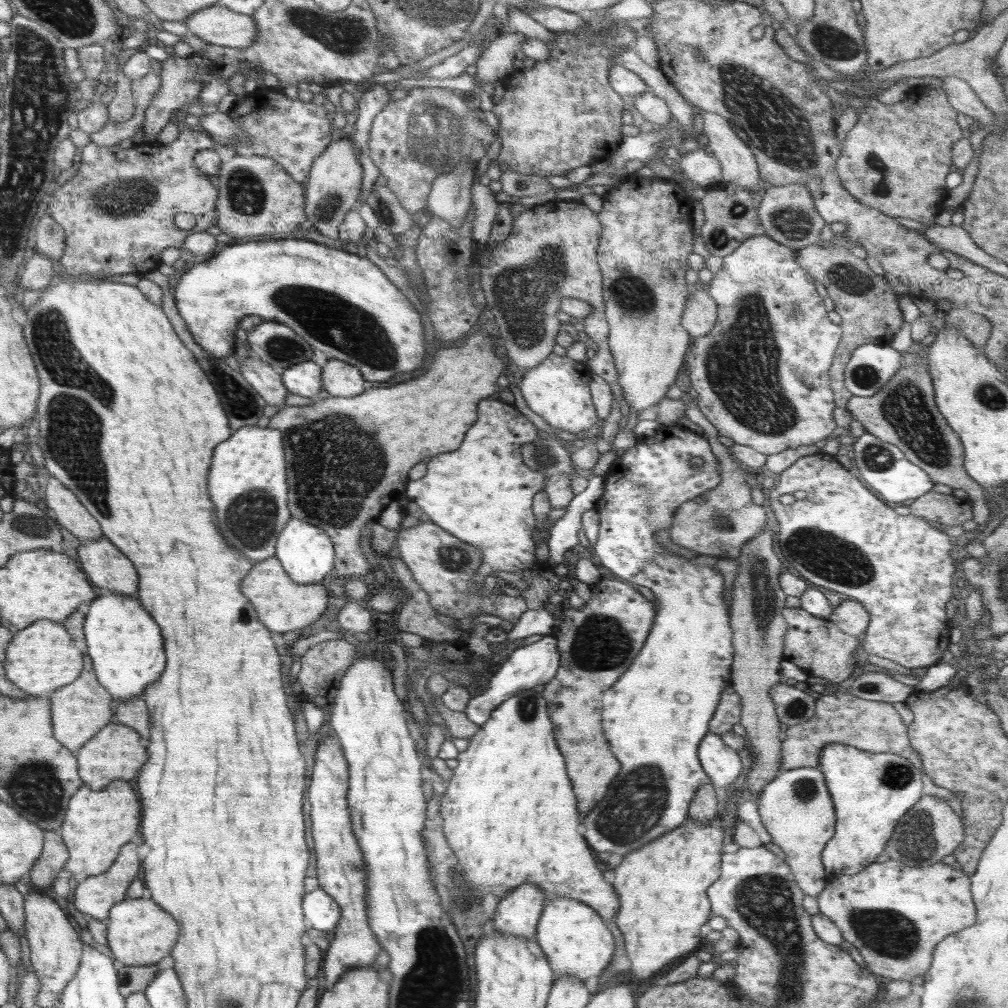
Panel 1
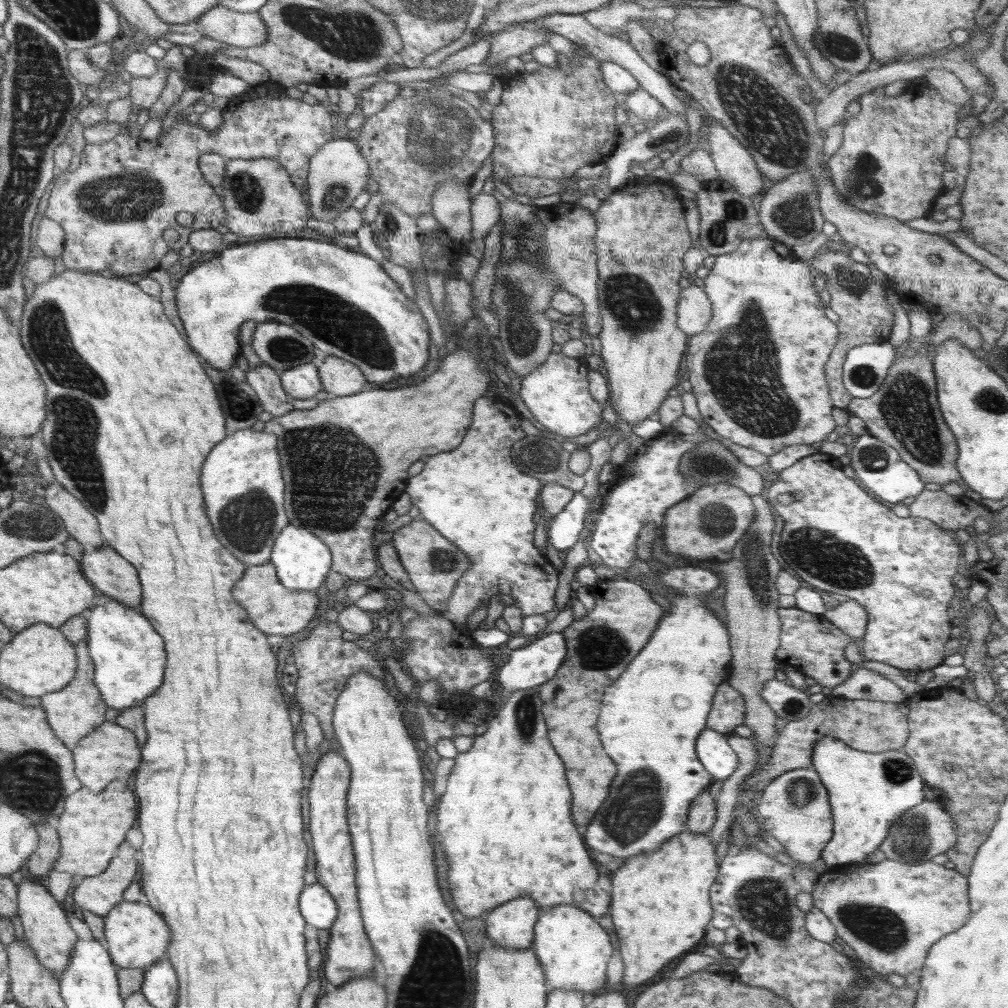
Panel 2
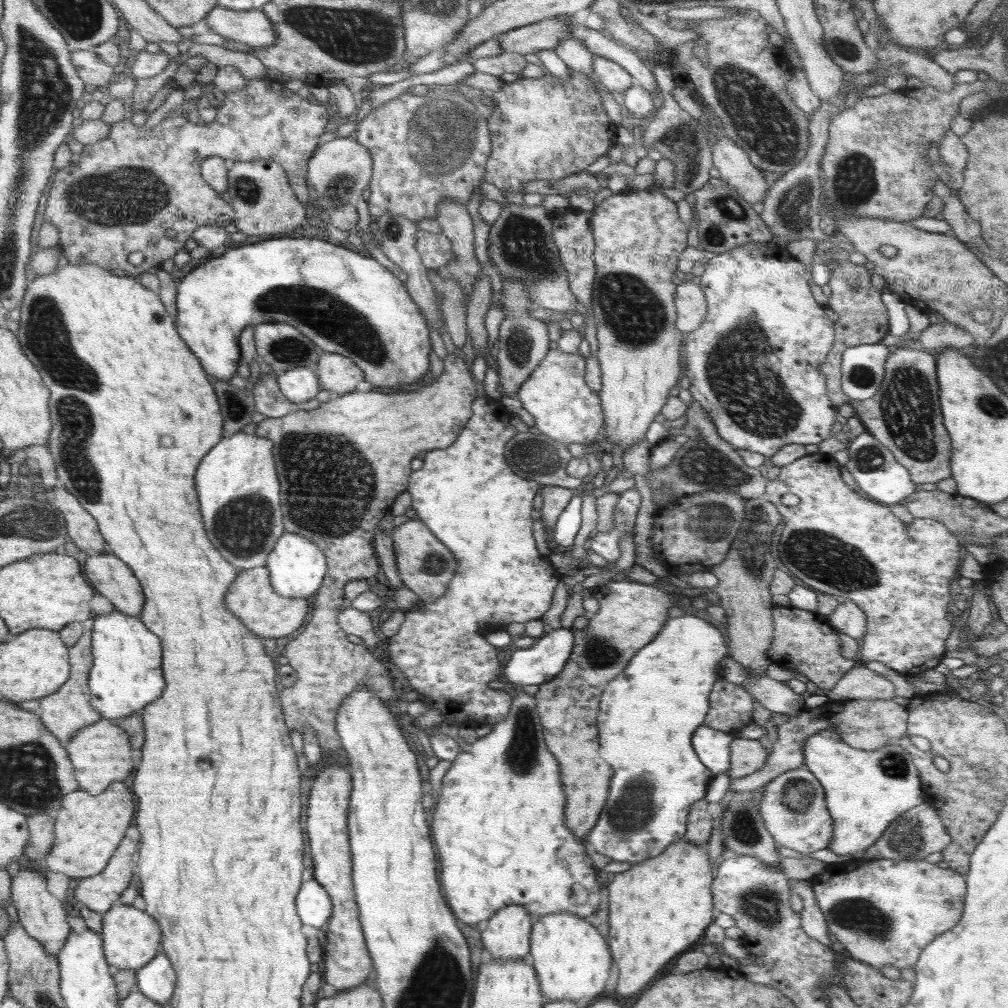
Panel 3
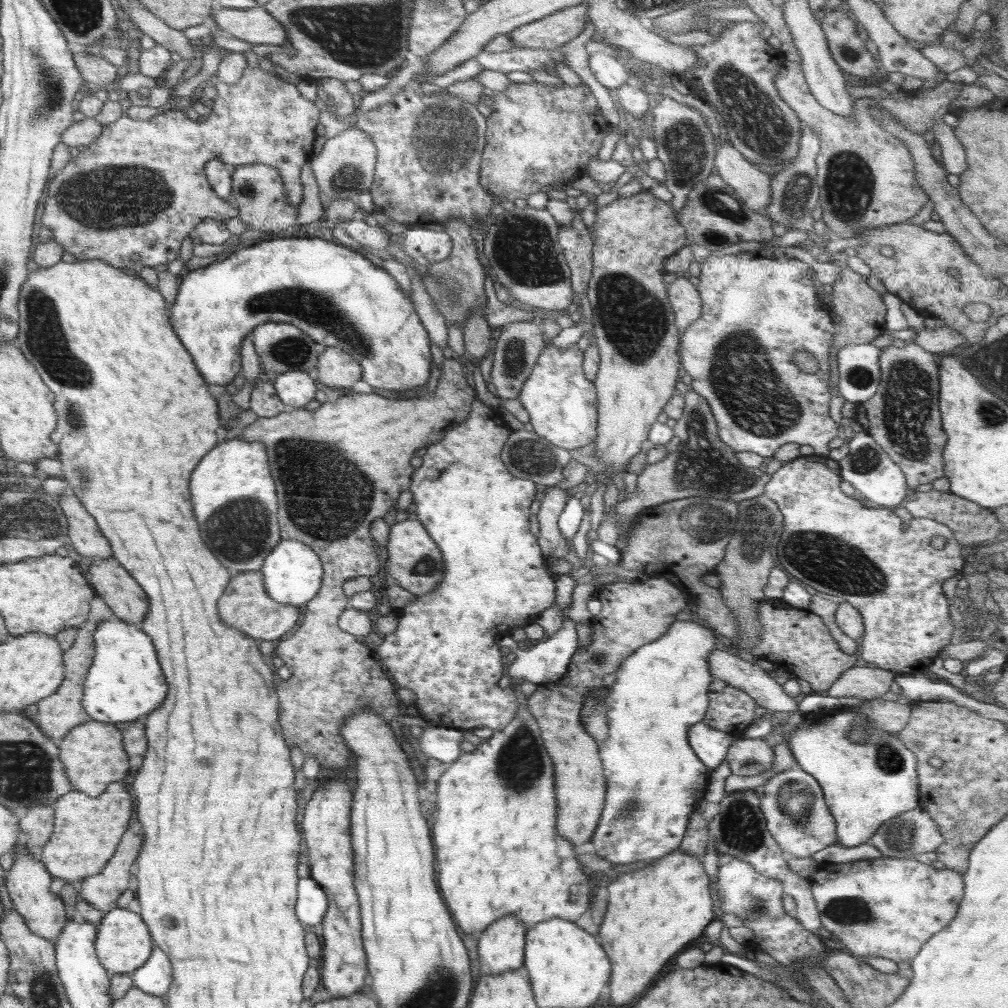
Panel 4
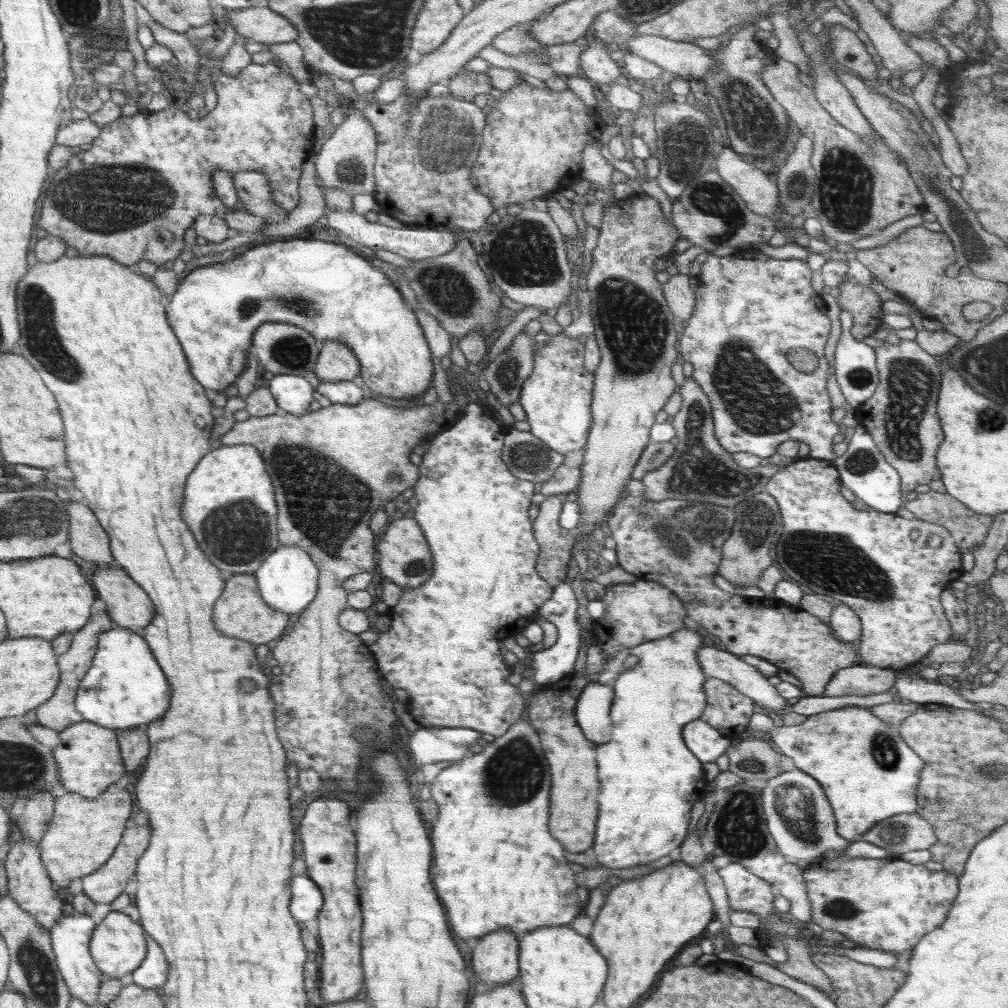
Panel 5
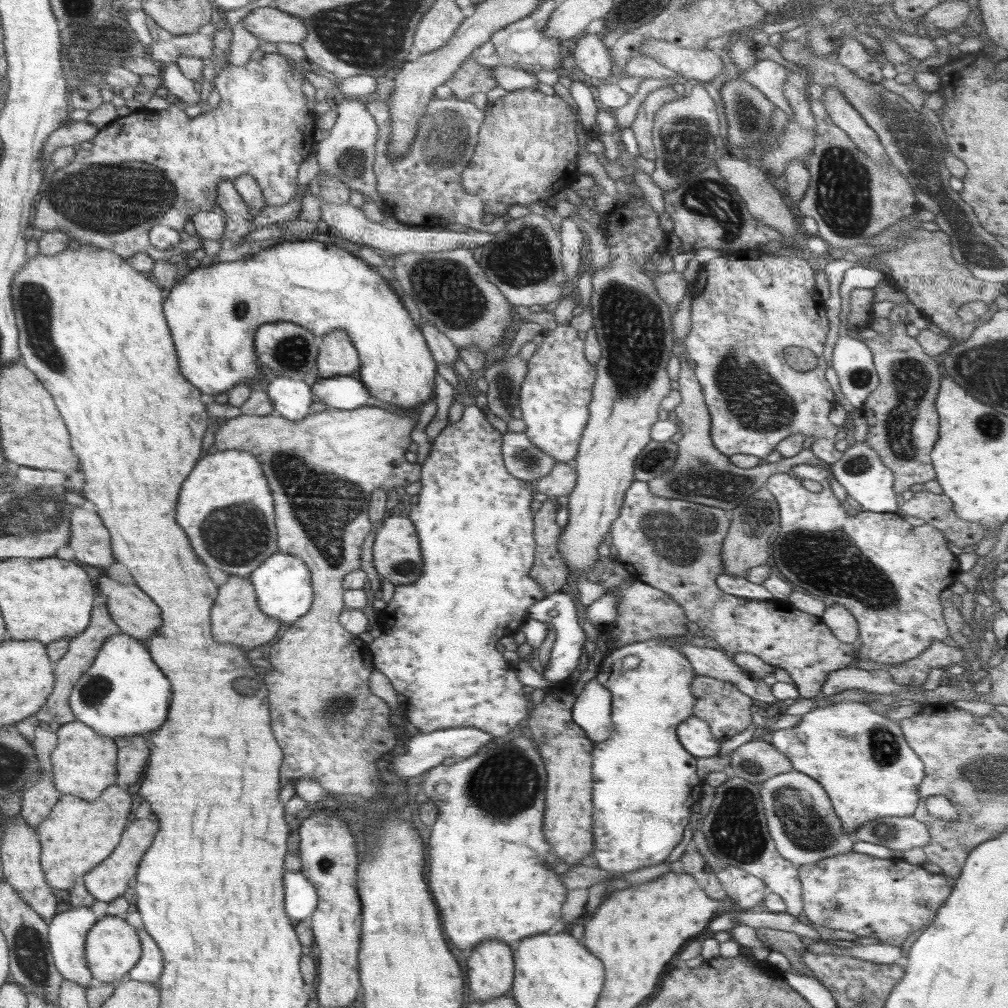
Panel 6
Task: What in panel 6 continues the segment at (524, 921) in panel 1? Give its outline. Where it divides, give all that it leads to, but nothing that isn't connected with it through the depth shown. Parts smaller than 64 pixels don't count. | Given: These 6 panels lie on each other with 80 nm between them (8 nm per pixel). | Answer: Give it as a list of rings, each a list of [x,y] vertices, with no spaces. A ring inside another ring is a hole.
[[[486,940],[480,946],[473,948],[467,960],[467,973],[468,988],[472,990],[471,996],[474,1002],[486,1002],[485,1000],[496,998],[511,990],[514,980],[514,948],[515,946],[509,947],[500,940]]]

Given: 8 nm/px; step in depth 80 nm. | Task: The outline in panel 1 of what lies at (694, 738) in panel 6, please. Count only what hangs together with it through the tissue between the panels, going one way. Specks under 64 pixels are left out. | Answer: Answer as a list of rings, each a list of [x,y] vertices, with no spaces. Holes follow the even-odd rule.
[[[709,732],[699,744],[699,761],[713,786],[728,788],[742,772],[742,763],[736,749],[730,748],[720,735]]]

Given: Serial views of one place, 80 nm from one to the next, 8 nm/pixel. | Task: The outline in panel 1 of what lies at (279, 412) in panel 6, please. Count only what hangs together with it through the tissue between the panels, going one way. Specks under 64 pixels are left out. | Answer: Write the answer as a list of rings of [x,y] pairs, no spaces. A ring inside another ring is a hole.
[[[312,359],[289,366],[281,379],[289,394],[314,399],[323,390],[322,369]]]

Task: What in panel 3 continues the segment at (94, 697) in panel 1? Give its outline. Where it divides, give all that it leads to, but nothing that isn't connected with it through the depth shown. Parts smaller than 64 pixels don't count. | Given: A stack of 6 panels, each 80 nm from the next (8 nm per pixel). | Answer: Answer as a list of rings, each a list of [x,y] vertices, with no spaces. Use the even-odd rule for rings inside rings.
[[[86,628],[80,640],[70,647],[70,680],[54,694],[39,699],[39,717],[44,726],[63,745],[67,745],[79,733],[79,730],[101,719],[99,710],[91,706],[90,673],[94,665],[94,654],[90,654],[90,637],[90,630]]]

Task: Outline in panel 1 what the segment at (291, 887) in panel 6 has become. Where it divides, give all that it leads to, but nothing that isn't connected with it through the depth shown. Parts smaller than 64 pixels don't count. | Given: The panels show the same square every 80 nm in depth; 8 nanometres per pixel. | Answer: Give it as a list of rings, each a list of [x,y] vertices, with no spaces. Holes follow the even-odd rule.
[[[320,888],[304,894],[302,910],[309,928],[332,930],[340,921],[338,904]]]

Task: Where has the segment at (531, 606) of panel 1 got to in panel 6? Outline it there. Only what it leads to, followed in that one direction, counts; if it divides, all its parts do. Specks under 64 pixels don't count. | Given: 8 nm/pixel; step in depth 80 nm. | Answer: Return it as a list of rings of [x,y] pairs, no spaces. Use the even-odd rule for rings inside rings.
[[[476,405],[468,406],[458,422],[447,425],[434,439],[434,442],[431,442],[430,454],[426,456],[424,464],[421,465],[419,481],[422,488],[418,493],[419,502],[405,511],[406,516],[412,520],[418,539],[420,539],[419,545],[424,563],[423,573],[412,584],[395,585],[392,600],[377,615],[383,631],[368,645],[375,668],[388,678],[398,694],[406,696],[408,704],[405,707],[405,716],[420,733],[458,727],[474,727],[489,732],[496,738],[506,736],[514,728],[522,726],[528,716],[528,700],[526,700],[522,689],[523,684],[516,677],[514,665],[504,659],[502,653],[496,650],[496,643],[504,636],[519,637],[521,627],[528,619],[529,608],[545,597],[539,582],[536,582],[536,579],[533,579],[530,574],[536,548],[533,515],[530,510],[535,490],[533,483],[520,480],[507,472],[501,452],[503,435],[488,422],[486,413],[486,410],[482,410]]]

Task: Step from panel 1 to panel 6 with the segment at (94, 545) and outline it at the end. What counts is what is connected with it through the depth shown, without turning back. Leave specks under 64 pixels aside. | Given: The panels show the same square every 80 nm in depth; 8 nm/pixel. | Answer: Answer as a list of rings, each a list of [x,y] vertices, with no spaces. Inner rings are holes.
[[[103,574],[98,584],[116,626],[124,634],[146,642],[157,633],[163,624],[162,610],[138,585],[120,584],[108,574]]]

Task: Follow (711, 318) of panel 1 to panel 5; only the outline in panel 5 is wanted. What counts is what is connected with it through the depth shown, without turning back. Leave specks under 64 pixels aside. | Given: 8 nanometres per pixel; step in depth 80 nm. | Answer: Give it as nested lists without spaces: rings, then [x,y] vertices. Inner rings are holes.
[[[677,273],[663,284],[663,293],[677,325],[687,322],[695,308],[696,295],[688,283],[690,275]]]

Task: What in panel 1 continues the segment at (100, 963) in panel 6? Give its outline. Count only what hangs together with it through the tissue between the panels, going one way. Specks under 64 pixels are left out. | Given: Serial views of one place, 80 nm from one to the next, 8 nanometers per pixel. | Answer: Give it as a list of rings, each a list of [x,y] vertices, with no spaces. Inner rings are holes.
[[[125,899],[110,911],[107,921],[107,946],[125,965],[156,965],[175,949],[179,941],[179,923],[151,899]]]

